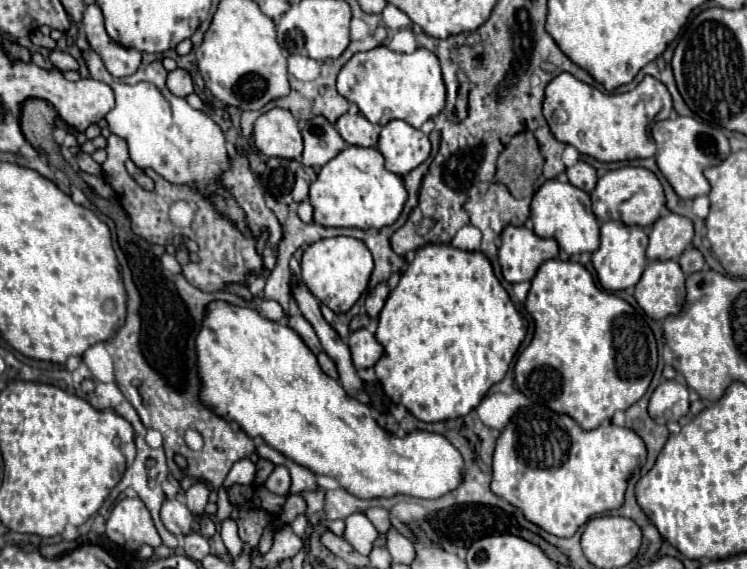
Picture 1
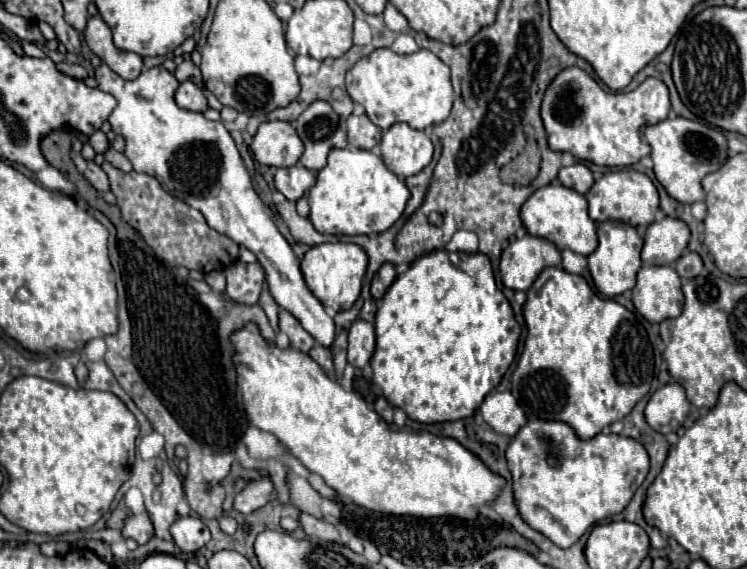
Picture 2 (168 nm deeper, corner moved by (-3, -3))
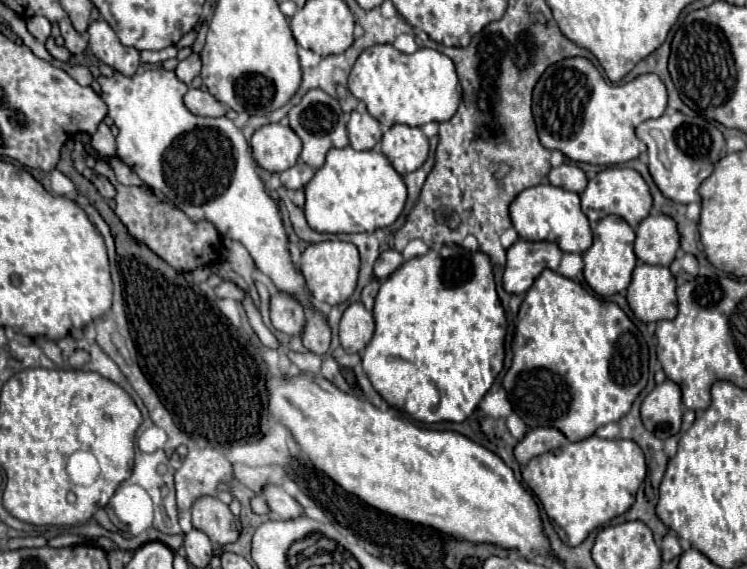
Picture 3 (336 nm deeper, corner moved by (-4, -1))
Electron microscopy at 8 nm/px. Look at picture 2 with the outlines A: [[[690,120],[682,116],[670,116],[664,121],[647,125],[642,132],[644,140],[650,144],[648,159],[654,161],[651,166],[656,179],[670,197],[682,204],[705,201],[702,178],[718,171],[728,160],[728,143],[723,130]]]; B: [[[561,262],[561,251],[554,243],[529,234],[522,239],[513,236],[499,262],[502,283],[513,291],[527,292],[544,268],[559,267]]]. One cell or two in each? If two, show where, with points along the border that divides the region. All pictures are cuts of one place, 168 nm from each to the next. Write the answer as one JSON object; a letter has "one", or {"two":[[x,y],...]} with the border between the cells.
{"A":"one","B":"one"}

